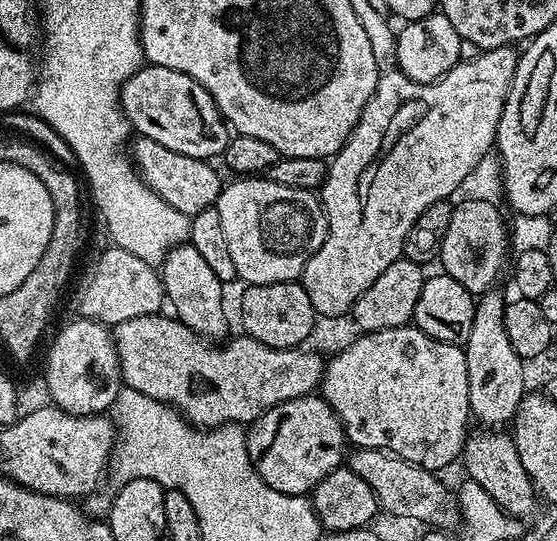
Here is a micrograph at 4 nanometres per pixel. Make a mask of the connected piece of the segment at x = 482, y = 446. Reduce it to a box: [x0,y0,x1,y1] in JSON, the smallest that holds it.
[462,429,538,521]

